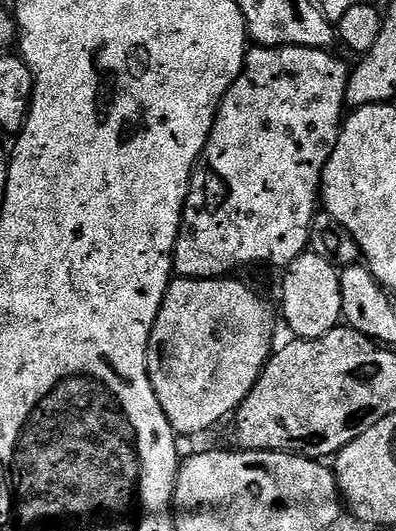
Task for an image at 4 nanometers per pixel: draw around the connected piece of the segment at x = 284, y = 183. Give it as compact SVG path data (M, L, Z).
M280 45L278 49L253 47L246 52L245 70L231 83L227 95L223 95L223 103L215 115L215 123L211 127L211 135L203 147L201 157L193 169L193 178L189 184L189 194L185 200L185 210L181 216L181 230L173 252L173 272L177 277L187 279L211 279L236 274L236 269L244 265L281 265L288 267L299 255L309 249L309 232L313 217L319 212L319 190L321 176L331 159L341 134L343 118L347 113L345 96L349 82L350 66L344 65L329 49L312 49L311 47L295 47Z

